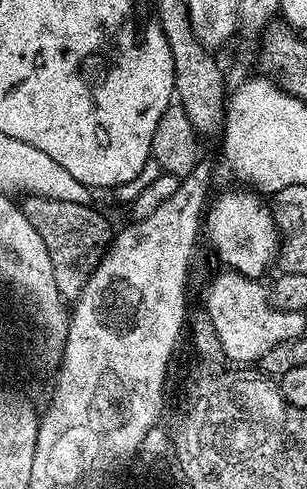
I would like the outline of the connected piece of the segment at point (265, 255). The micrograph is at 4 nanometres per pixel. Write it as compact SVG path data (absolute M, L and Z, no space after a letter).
M242 187L246 189L228 189L224 194L221 195L220 198L217 199L216 202L209 204L206 209L206 237L208 233L208 241L212 244L212 249L217 253L218 256L221 257L222 260L225 261L227 268L231 270L233 273L241 273L242 275L246 275L247 277L254 277L257 279L263 278L263 273L267 271L271 265L274 265L274 262L278 257L278 250L281 247L282 237L278 232L278 228L276 226L276 220L272 217L272 210L266 204L266 201L263 201L261 194L259 192L253 191L251 188Z

